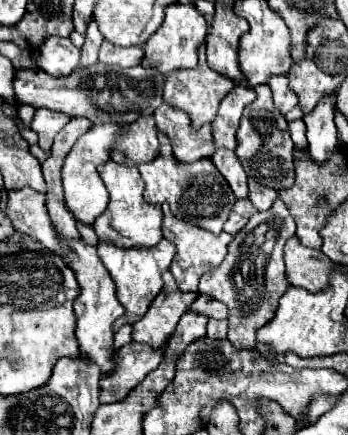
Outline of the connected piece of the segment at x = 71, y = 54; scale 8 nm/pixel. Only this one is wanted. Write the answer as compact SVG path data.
M49 38L39 50L37 68L51 76L69 76L79 68L79 50L69 38Z

